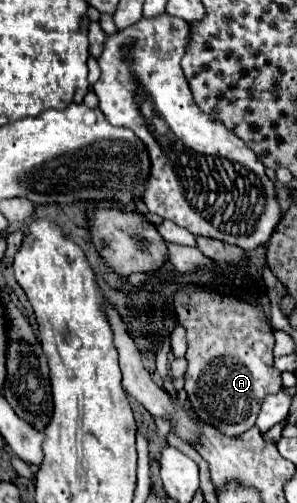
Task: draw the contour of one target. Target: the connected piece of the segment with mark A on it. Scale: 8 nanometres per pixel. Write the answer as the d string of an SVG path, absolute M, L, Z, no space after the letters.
M187 284L183 290L175 294L175 312L181 326L187 330L187 362L189 368L185 372L185 390L191 408L197 416L209 426L221 430L227 436L239 436L249 430L259 414L261 402L267 394L279 392L281 372L273 366L273 328L261 306L253 306L245 300L233 296L221 296L215 292L207 292L203 288L193 288Z

